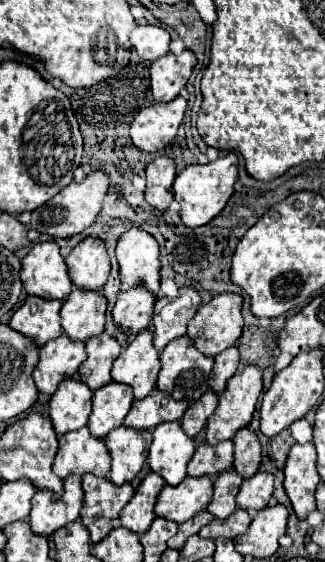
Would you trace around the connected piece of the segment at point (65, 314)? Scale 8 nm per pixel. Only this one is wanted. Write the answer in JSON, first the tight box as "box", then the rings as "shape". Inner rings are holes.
{"box":[61,290,107,342],"shape":[[[77,290],[67,296],[61,306],[61,326],[67,338],[75,342],[87,342],[103,332],[107,300],[101,292]]]}

